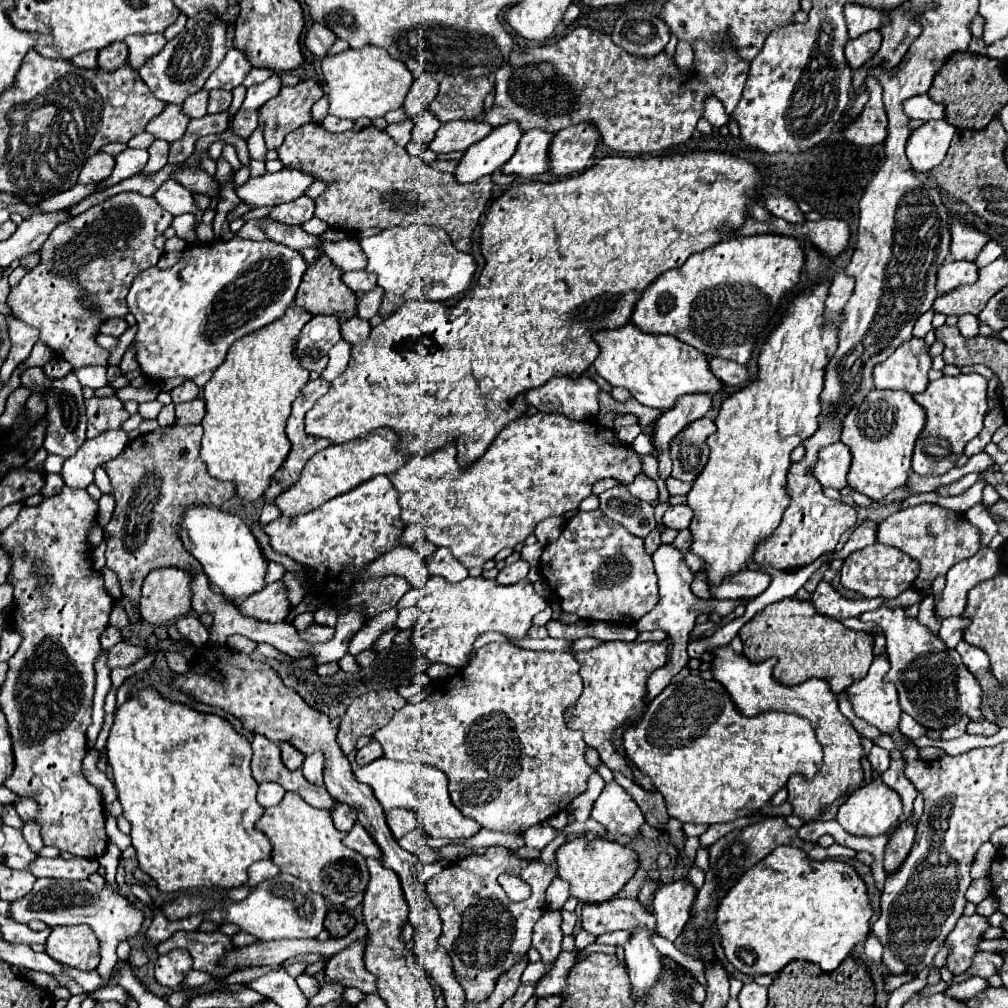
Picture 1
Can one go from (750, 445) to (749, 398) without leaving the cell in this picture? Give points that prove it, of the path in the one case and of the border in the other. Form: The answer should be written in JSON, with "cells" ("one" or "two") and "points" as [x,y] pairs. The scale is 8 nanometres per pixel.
{"cells":"one","points":[[741,422]]}

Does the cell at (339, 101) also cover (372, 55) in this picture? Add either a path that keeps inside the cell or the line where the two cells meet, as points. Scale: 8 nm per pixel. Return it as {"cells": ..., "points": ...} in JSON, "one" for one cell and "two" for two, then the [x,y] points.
{"cells":"one","points":[[342,99]]}

